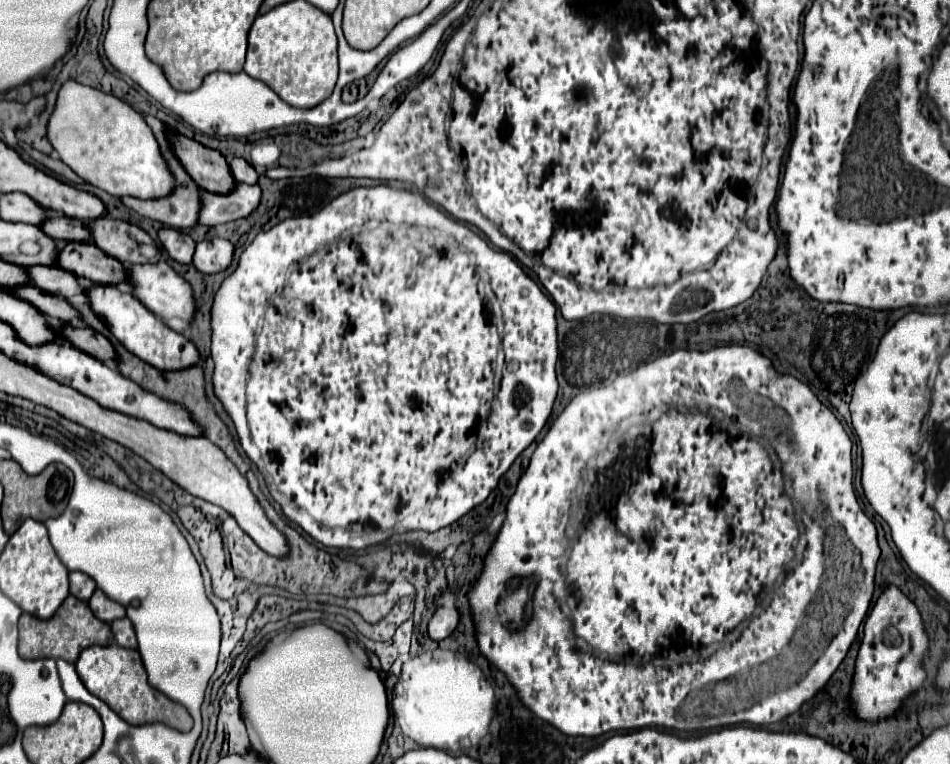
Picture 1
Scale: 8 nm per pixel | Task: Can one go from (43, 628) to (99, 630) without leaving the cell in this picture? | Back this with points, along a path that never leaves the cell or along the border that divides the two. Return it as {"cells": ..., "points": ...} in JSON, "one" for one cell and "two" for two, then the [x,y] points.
{"cells":"one","points":[[71,620]]}

